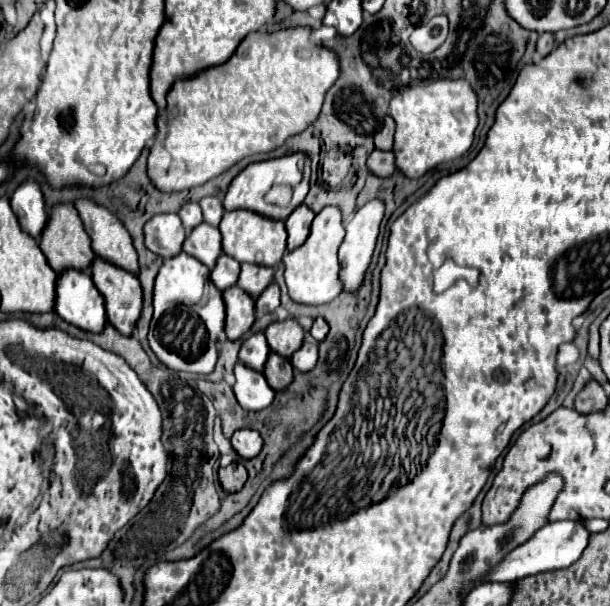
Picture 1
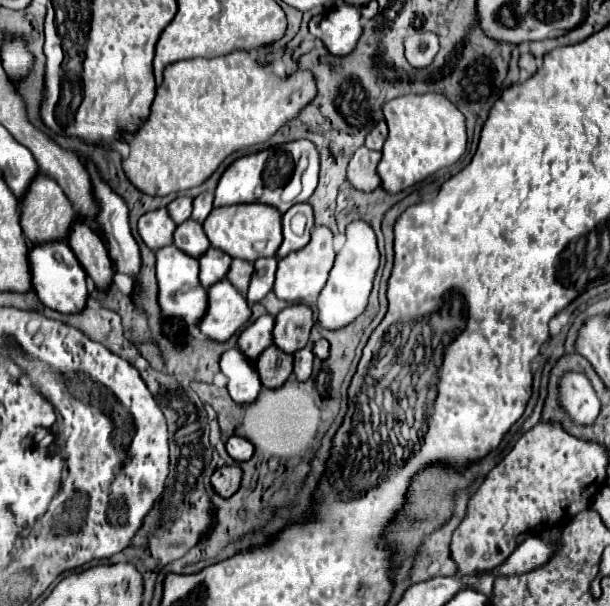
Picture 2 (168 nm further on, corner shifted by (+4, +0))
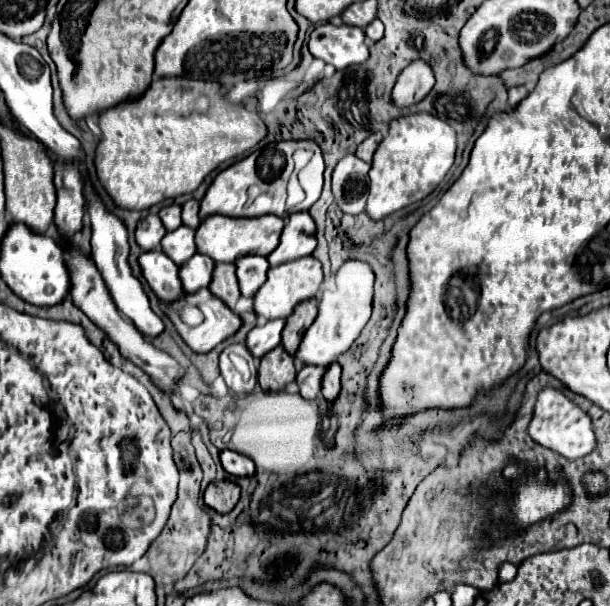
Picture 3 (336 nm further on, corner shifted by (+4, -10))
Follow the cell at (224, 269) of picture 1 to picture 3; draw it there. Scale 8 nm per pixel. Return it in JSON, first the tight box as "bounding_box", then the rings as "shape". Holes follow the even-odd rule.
{"bounding_box":[178,254,214,292],"shape":[[[196,254],[188,262],[184,262],[178,270],[184,292],[196,292],[200,288],[206,288],[212,282],[212,268],[214,260],[204,254]]]}

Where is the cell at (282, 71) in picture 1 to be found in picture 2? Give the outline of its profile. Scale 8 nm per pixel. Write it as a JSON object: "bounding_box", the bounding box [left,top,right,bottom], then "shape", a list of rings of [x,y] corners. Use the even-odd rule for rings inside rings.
{"bounding_box":[124,50,316,196],"shape":[[[236,50],[218,58],[194,58],[174,62],[164,70],[164,82],[156,90],[148,120],[136,134],[124,136],[130,146],[130,156],[124,160],[124,170],[132,184],[148,196],[166,196],[172,192],[190,190],[206,182],[212,172],[232,152],[268,142],[284,122],[294,120],[316,98],[316,78],[310,70],[296,70],[288,76],[276,76],[266,64],[252,58],[246,50]]]}

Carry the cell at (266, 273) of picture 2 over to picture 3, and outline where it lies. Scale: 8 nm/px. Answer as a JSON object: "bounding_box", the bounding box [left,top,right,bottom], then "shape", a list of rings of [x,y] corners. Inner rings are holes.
{"bounding_box":[236,256,270,298],"shape":[[[244,256],[236,260],[236,276],[242,296],[252,298],[252,292],[256,292],[256,288],[264,284],[268,268],[270,264],[264,256]]]}

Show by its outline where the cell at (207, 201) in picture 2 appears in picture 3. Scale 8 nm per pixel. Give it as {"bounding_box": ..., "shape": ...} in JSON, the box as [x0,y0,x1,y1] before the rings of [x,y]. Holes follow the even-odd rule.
{"bounding_box":[182,200,200,228],"shape":[[[188,200],[182,204],[182,222],[190,228],[198,228],[200,218],[198,218],[198,202],[196,200]],[[198,222],[198,224],[196,224]]]}

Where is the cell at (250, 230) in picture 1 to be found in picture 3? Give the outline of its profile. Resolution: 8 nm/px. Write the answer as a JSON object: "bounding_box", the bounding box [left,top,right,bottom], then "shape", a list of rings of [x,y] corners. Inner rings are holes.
{"bounding_box":[196,214,284,262],"shape":[[[212,214],[204,218],[196,228],[196,250],[210,256],[214,262],[236,262],[240,256],[248,254],[268,256],[276,248],[282,228],[284,220],[274,214],[264,214],[258,218],[230,218],[222,214]]]}

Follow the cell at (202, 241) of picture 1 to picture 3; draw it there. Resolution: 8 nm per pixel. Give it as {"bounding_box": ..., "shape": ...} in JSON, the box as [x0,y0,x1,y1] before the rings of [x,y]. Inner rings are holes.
{"bounding_box":[162,226,196,266],"shape":[[[180,226],[174,232],[168,232],[162,238],[162,250],[166,256],[170,256],[172,262],[178,266],[184,264],[184,260],[190,260],[196,254],[196,244],[194,244],[194,230],[188,226]]]}

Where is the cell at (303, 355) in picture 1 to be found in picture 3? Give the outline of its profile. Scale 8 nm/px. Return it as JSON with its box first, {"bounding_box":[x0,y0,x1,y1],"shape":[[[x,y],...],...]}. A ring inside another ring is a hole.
{"bounding_box":[296,368,326,400],"shape":[[[302,368],[296,376],[296,382],[300,386],[300,394],[302,398],[314,400],[320,390],[322,390],[322,376],[324,376],[326,368]]]}

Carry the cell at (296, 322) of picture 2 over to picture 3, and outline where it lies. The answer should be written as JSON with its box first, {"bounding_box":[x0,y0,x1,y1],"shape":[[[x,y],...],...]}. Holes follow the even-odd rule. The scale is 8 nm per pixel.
{"bounding_box":[282,298,316,354],"shape":[[[310,298],[302,304],[298,304],[294,308],[294,312],[286,318],[286,326],[282,332],[282,344],[284,348],[288,348],[288,354],[296,354],[296,348],[306,332],[306,328],[310,328],[312,320],[316,318],[316,298]]]}

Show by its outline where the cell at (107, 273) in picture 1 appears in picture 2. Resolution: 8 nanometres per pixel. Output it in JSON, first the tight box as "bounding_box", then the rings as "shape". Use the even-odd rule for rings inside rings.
{"bounding_box":[68,222,114,290],"shape":[[[78,222],[68,236],[68,244],[80,260],[86,274],[92,278],[98,290],[110,290],[114,278],[114,264],[110,260],[108,248],[98,234],[94,234],[88,224]]]}

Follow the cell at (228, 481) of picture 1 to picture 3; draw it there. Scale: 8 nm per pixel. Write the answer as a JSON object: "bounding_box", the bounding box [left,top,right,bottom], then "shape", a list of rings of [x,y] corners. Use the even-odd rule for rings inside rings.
{"bounding_box":[204,480,240,514],"shape":[[[214,480],[204,492],[204,504],[212,510],[226,514],[230,512],[240,498],[240,486],[230,480]]]}

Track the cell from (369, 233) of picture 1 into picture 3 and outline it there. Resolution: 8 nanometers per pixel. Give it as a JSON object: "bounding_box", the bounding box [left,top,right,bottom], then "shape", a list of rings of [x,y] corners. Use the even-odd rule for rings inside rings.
{"bounding_box":[296,260,374,368],"shape":[[[348,260],[338,274],[334,276],[336,288],[326,290],[322,298],[318,300],[318,316],[314,324],[306,330],[304,340],[298,346],[296,358],[308,366],[322,366],[328,368],[340,354],[344,354],[354,340],[360,336],[362,328],[366,326],[372,310],[372,284],[374,284],[374,274],[372,268],[360,260]]]}

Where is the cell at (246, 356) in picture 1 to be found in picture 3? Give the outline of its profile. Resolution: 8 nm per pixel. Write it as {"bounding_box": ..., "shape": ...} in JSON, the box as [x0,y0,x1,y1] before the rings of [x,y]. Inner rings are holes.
{"bounding_box":[246,320,284,360],"shape":[[[270,320],[250,330],[246,338],[246,346],[252,352],[252,356],[256,356],[256,360],[260,360],[264,354],[268,354],[280,344],[282,328],[284,328],[284,320]]]}

